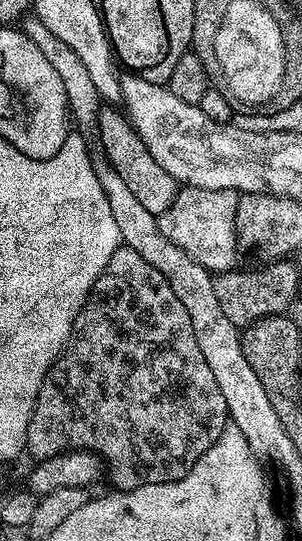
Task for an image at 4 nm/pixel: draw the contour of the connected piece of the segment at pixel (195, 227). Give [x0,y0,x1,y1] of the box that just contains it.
[158,188,237,275]

